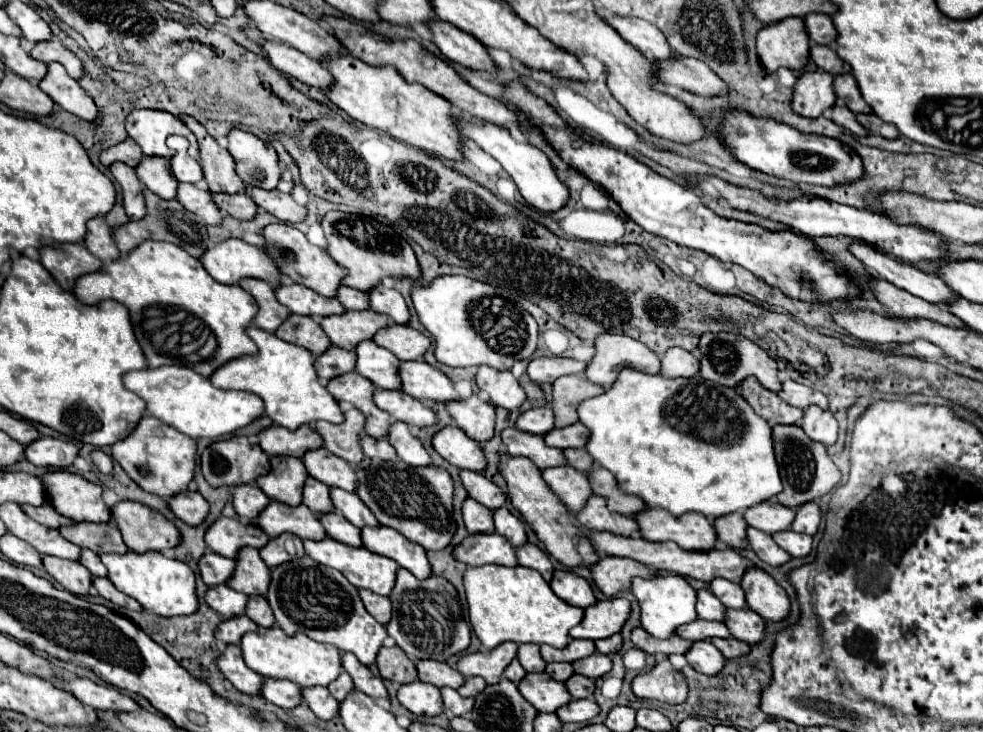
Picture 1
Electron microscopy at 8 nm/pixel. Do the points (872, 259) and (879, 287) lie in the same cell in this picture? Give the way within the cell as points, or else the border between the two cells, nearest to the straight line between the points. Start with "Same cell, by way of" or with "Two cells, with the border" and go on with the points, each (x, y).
Two cells, with the border (873, 275), (879, 276), (881, 279), (895, 285), (895, 287), (908, 291), (911, 295), (916, 295), (929, 303), (944, 304)

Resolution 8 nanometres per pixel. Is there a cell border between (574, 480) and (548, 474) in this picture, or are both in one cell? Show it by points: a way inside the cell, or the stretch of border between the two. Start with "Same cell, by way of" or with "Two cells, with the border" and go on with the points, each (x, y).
Same cell, by way of (560, 482)

